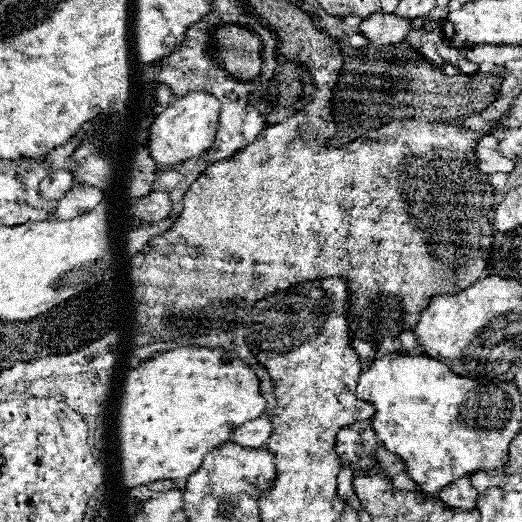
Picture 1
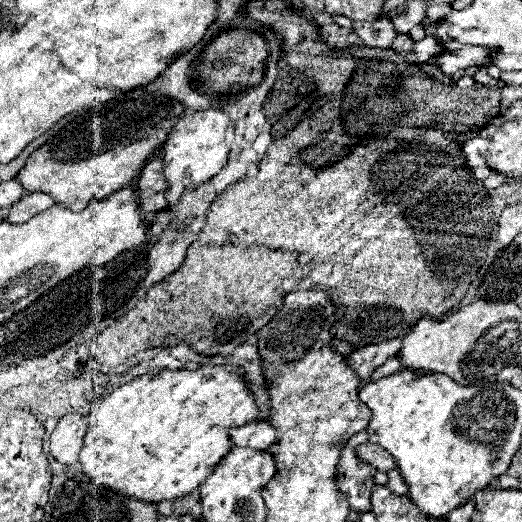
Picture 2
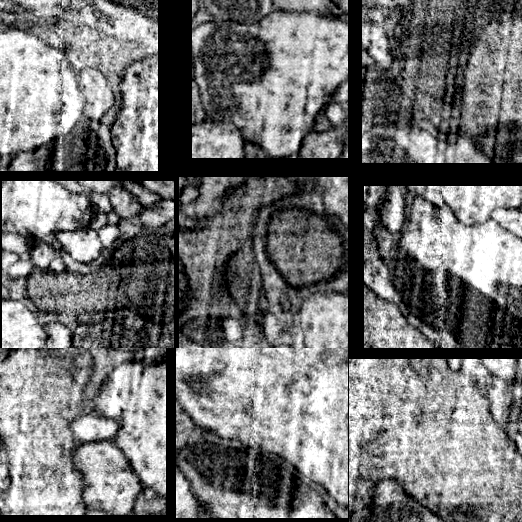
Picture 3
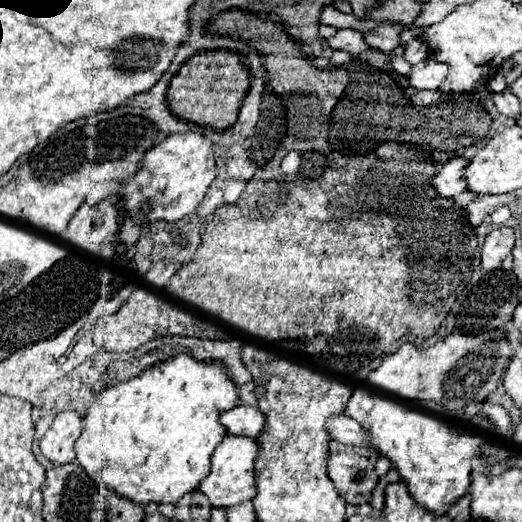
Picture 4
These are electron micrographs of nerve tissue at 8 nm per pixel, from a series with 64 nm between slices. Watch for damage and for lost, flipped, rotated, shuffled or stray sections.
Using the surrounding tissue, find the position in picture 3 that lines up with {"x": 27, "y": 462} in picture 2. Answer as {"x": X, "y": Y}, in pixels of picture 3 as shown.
{"x": 130, "y": 110}

